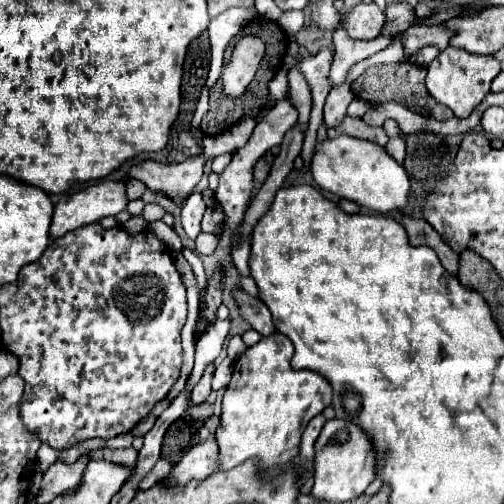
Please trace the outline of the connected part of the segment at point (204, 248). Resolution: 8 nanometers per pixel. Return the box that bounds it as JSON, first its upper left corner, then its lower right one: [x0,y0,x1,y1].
[196,232,220,254]

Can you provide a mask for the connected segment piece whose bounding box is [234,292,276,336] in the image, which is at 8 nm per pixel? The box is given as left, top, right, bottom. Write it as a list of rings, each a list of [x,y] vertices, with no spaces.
[[[236,292],[234,298],[242,310],[244,320],[248,320],[256,332],[260,332],[262,336],[272,336],[276,332],[276,326],[272,322],[272,314],[264,302],[248,296],[246,292]]]

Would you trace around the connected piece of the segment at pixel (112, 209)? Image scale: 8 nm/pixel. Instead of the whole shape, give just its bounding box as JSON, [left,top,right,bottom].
[52,180,126,238]

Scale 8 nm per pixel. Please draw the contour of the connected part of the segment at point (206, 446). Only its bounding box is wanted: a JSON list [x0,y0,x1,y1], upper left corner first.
[166,440,216,484]

